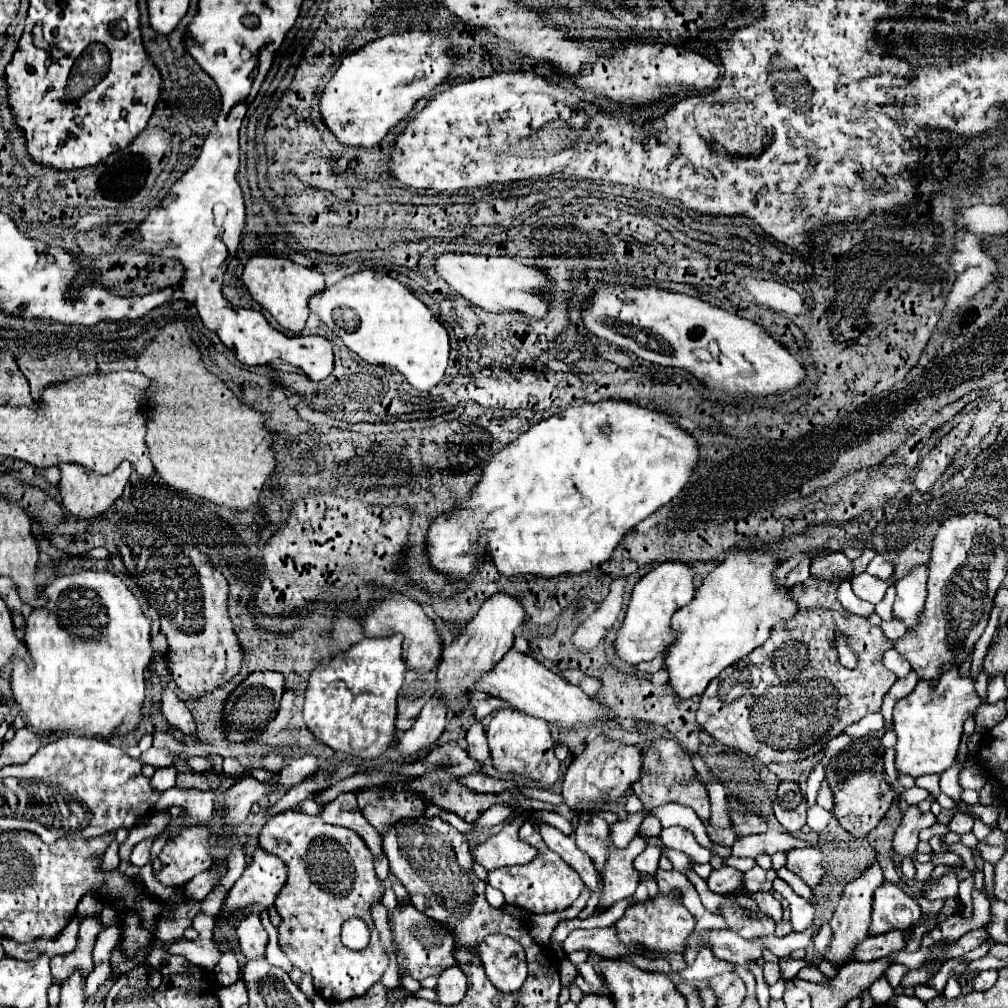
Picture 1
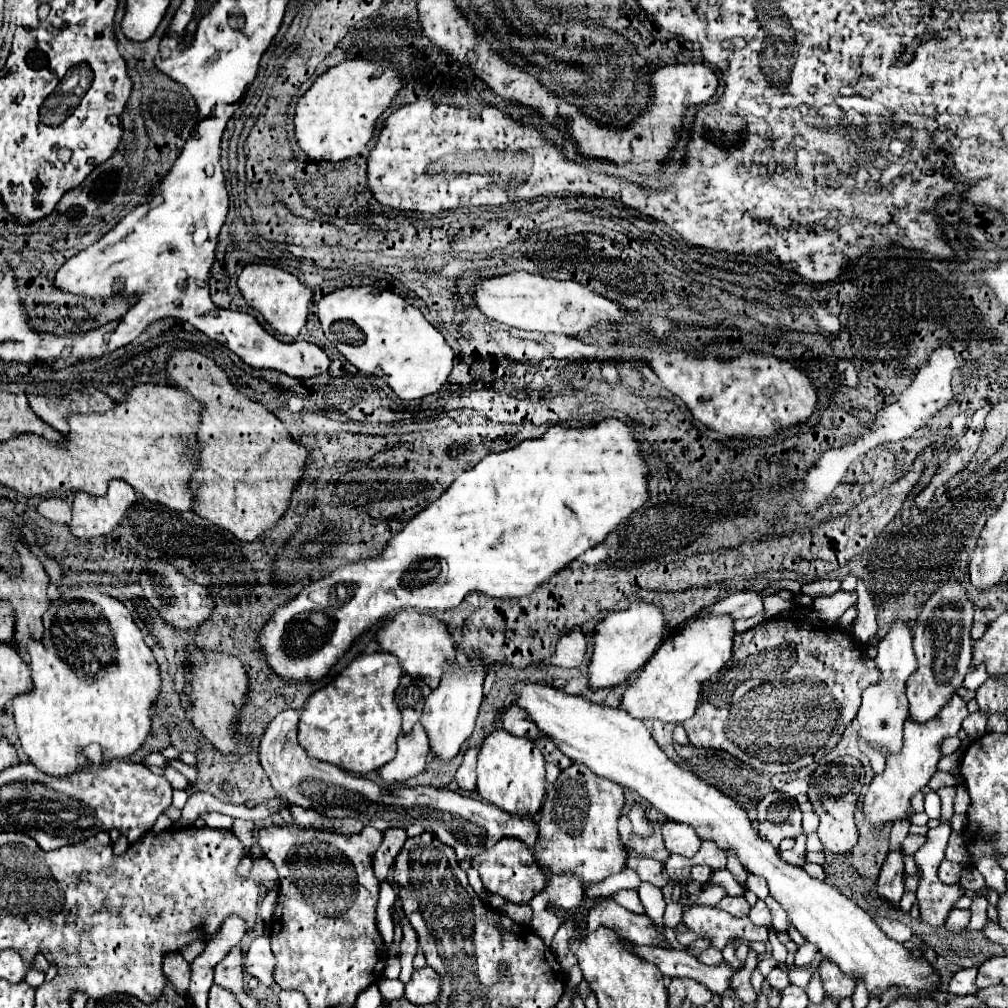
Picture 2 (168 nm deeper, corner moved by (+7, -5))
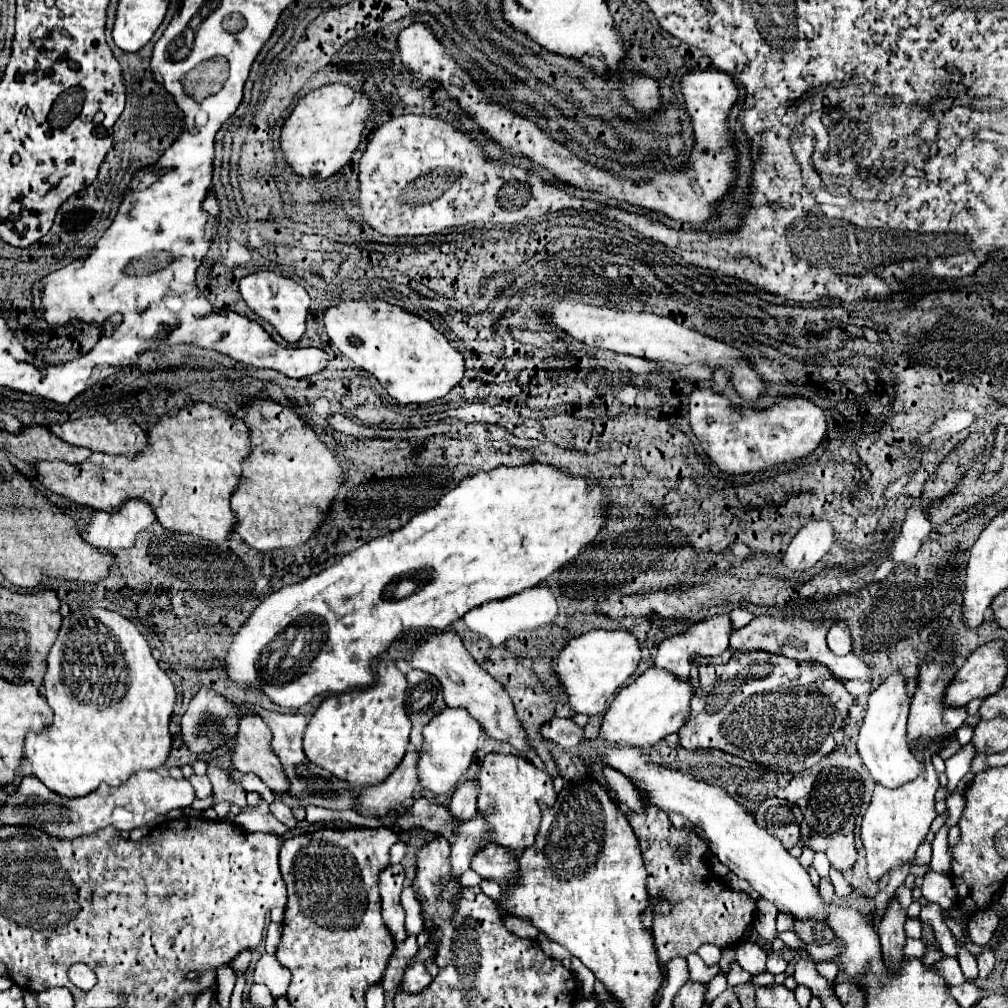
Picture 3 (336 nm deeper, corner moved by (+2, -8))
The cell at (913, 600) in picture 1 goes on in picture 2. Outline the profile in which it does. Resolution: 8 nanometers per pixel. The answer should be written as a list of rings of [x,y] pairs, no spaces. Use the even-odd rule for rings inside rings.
[[[894,623],[890,633],[882,643],[878,643],[876,669],[880,677],[874,685],[866,687],[862,693],[862,705],[858,711],[858,737],[864,745],[880,755],[896,755],[902,751],[902,725],[908,717],[908,699],[906,699],[906,679],[916,671],[912,631],[904,623]]]

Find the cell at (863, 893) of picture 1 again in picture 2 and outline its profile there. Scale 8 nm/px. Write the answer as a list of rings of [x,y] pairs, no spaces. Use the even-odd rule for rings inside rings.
[[[824,959],[822,965],[818,967],[818,973],[822,977],[826,997],[830,997],[834,1003],[840,1003],[842,999],[854,995],[856,985],[850,983],[850,979],[846,979],[846,975],[842,975],[842,971],[838,971],[838,967],[834,967],[834,963],[826,963],[826,959]]]

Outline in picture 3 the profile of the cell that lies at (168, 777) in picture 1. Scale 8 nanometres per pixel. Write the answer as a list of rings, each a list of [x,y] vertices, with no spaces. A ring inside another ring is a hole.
[[[191,776],[187,778],[191,782],[191,786],[195,788],[195,796],[197,798],[207,798],[211,794],[211,782],[207,776]]]

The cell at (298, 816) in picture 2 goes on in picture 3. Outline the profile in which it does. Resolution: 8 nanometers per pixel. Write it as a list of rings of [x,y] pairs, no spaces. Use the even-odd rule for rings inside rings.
[[[275,800],[271,806],[269,806],[269,810],[273,812],[273,816],[277,818],[277,820],[281,820],[287,828],[295,828],[297,824],[299,824],[299,820],[293,816],[293,812],[291,812],[291,808],[289,806],[285,806],[283,802],[279,802],[279,800]]]

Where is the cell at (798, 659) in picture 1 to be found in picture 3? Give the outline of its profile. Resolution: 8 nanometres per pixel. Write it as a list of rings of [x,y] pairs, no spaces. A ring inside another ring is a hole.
[[[739,650],[721,666],[699,668],[699,688],[691,700],[691,718],[679,730],[679,742],[687,750],[723,750],[747,762],[759,764],[769,772],[799,774],[835,750],[835,734],[845,726],[851,706],[855,706],[855,696],[849,694],[845,682],[835,678],[823,664],[797,662],[795,666],[787,666],[787,658],[767,654],[767,650]]]

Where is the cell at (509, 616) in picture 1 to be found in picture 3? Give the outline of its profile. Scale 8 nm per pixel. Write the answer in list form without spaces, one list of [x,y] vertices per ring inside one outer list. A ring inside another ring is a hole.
[[[445,708],[441,710],[431,722],[423,728],[423,746],[421,746],[421,760],[419,760],[419,780],[421,786],[431,790],[433,794],[447,794],[451,792],[461,774],[467,770],[467,766],[473,762],[473,756],[477,752],[477,738],[479,738],[481,726],[467,714],[463,708]]]

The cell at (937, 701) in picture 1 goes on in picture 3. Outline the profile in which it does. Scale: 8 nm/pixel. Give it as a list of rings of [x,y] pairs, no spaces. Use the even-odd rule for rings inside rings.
[[[935,740],[931,742],[915,742],[911,752],[923,762],[923,774],[919,778],[903,784],[901,788],[885,788],[875,786],[871,804],[863,816],[861,822],[861,840],[867,854],[867,872],[871,880],[879,880],[887,870],[901,866],[905,860],[915,856],[917,846],[925,840],[925,834],[931,828],[931,822],[935,820],[935,792],[939,788],[937,772],[931,764],[931,756],[937,754],[941,748],[935,746]]]

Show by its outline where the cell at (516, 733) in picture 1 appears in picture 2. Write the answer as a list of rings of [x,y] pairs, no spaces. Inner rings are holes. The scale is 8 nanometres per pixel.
[[[496,729],[484,739],[478,753],[478,795],[514,817],[536,815],[546,793],[544,765],[546,761],[534,741],[514,737],[504,729]]]

